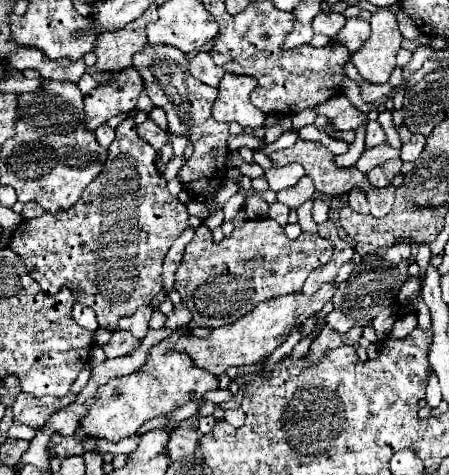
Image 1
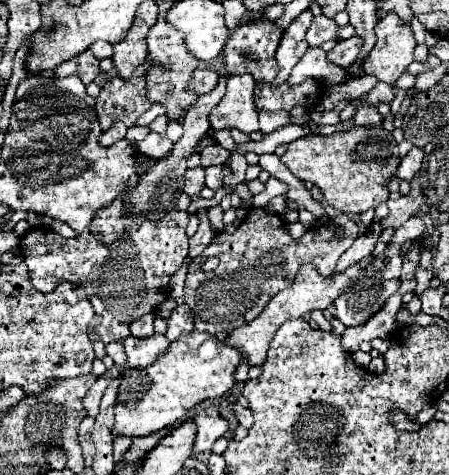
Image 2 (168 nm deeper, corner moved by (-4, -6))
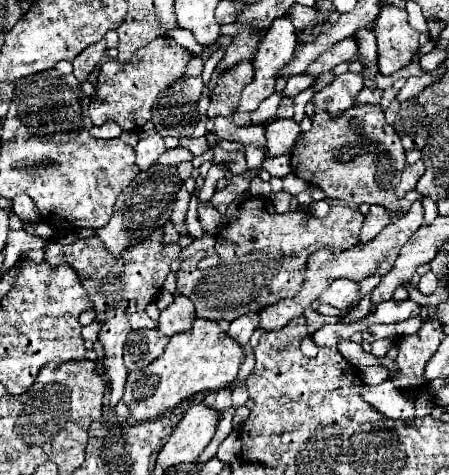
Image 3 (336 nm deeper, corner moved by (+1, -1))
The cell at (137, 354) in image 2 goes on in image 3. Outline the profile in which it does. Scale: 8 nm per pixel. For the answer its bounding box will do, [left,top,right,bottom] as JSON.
[124,329,168,371]

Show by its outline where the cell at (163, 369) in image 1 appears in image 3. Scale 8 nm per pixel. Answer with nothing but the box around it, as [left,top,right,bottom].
[122,319,242,421]

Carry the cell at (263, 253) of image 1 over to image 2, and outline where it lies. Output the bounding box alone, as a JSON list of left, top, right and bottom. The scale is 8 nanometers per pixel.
[185,208,361,334]

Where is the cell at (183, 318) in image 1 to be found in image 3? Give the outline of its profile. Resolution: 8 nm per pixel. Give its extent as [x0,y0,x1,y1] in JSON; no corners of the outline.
[158,295,196,337]

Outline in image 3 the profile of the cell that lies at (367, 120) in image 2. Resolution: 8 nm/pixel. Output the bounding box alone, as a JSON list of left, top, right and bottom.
[312,71,364,117]

